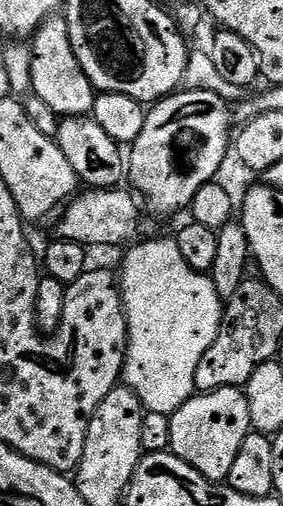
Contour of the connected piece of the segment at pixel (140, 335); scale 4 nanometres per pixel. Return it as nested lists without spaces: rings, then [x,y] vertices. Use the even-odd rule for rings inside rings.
[[[139,240],[137,244],[130,247],[135,247],[135,249],[127,248],[125,250],[125,252],[127,251],[126,258],[122,261],[122,273],[120,272],[122,306],[126,308],[126,362],[122,368],[122,381],[140,399],[143,410],[152,413],[171,414],[175,413],[188,398],[195,396],[194,376],[196,375],[196,367],[200,363],[200,359],[204,359],[204,351],[208,351],[208,347],[212,347],[214,337],[220,331],[224,298],[216,291],[213,281],[210,280],[207,274],[198,273],[192,267],[188,267],[188,263],[184,263],[184,255],[180,255],[180,247],[178,246],[177,240],[141,241]]]

